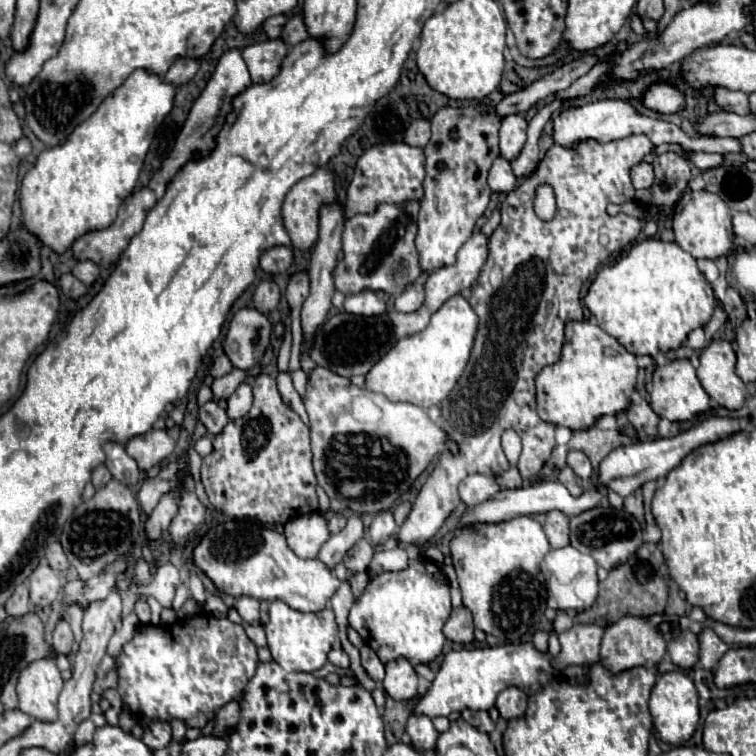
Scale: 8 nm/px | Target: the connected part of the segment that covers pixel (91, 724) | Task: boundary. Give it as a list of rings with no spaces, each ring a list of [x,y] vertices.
[[[87,718],[87,720],[85,720],[79,728],[77,728],[77,734],[75,734],[75,744],[77,744],[77,746],[81,746],[81,744],[91,742],[91,738],[93,738],[95,730],[97,730],[95,720],[93,720],[93,718]]]

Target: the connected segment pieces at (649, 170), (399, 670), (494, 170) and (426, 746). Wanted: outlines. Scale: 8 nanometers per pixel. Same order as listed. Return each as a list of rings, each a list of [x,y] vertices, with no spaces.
[[[641,162],[637,166],[631,168],[631,180],[635,188],[651,188],[655,174],[653,174],[653,166],[649,162]]]
[[[397,658],[385,664],[385,692],[395,700],[411,700],[419,692],[419,678],[407,658]]]
[[[503,156],[495,158],[489,170],[489,188],[493,192],[511,192],[515,186],[517,186],[517,178],[511,170],[509,160],[505,160]]]
[[[411,716],[407,720],[407,726],[405,726],[407,734],[411,736],[411,742],[413,746],[421,748],[421,750],[433,750],[435,744],[437,744],[437,738],[439,738],[439,732],[435,730],[433,722],[429,716]]]

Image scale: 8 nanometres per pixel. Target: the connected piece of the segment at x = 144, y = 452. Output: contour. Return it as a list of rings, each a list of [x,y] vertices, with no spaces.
[[[149,430],[147,434],[135,436],[127,442],[125,450],[131,458],[135,458],[141,470],[149,470],[157,462],[169,458],[173,454],[175,442],[165,430]]]

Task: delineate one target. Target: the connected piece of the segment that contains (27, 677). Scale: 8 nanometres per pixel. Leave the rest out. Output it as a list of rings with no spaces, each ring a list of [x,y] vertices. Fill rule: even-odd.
[[[41,658],[31,662],[19,676],[19,710],[41,722],[55,722],[57,698],[61,688],[63,678],[53,658]]]

